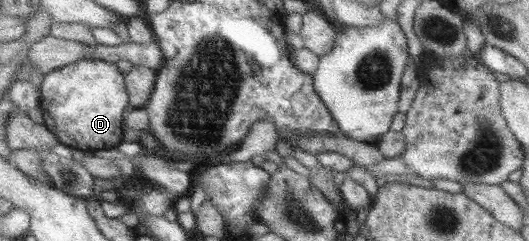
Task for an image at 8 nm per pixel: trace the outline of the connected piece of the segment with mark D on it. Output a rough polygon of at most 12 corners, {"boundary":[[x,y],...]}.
{"boundary":[[115,63],[44,76],[40,109],[60,143],[113,154],[127,93]]}

